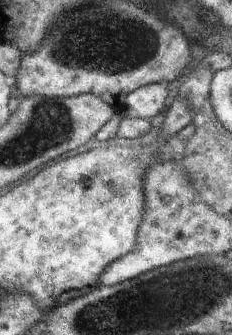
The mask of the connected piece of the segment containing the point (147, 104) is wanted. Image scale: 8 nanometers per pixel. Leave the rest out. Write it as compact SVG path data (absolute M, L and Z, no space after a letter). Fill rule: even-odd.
M165 83L149 84L132 91L124 101L125 118L145 118L151 120L163 111L167 97Z

